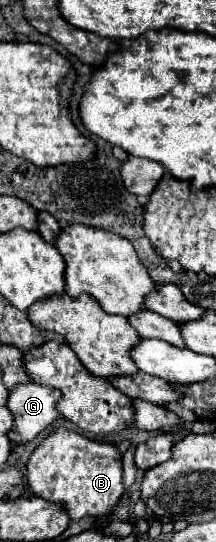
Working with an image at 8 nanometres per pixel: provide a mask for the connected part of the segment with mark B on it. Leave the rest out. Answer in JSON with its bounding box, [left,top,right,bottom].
[27,427,125,521]

